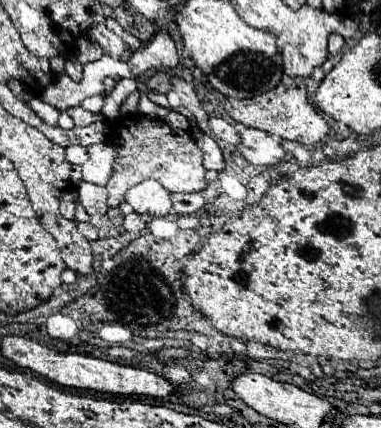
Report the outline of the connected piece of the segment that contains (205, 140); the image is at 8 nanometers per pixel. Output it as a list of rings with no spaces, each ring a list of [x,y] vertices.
[[[196,132],[194,138],[196,138],[198,146],[204,152],[204,166],[208,170],[222,170],[224,168],[224,156],[222,156],[222,150],[216,144],[216,140],[206,136],[206,134],[202,134],[202,132]]]

